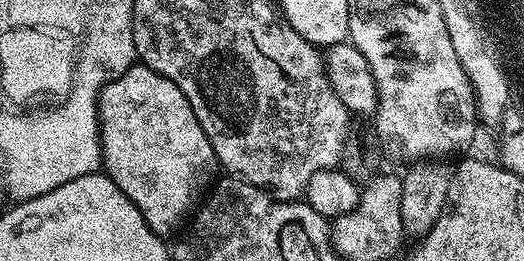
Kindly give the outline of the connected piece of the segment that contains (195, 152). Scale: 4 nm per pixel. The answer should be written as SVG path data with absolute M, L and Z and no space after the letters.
M136 63L120 79L102 86L98 114L106 176L132 199L152 232L167 235L203 200L218 165L192 103L184 99L184 91L172 79Z

